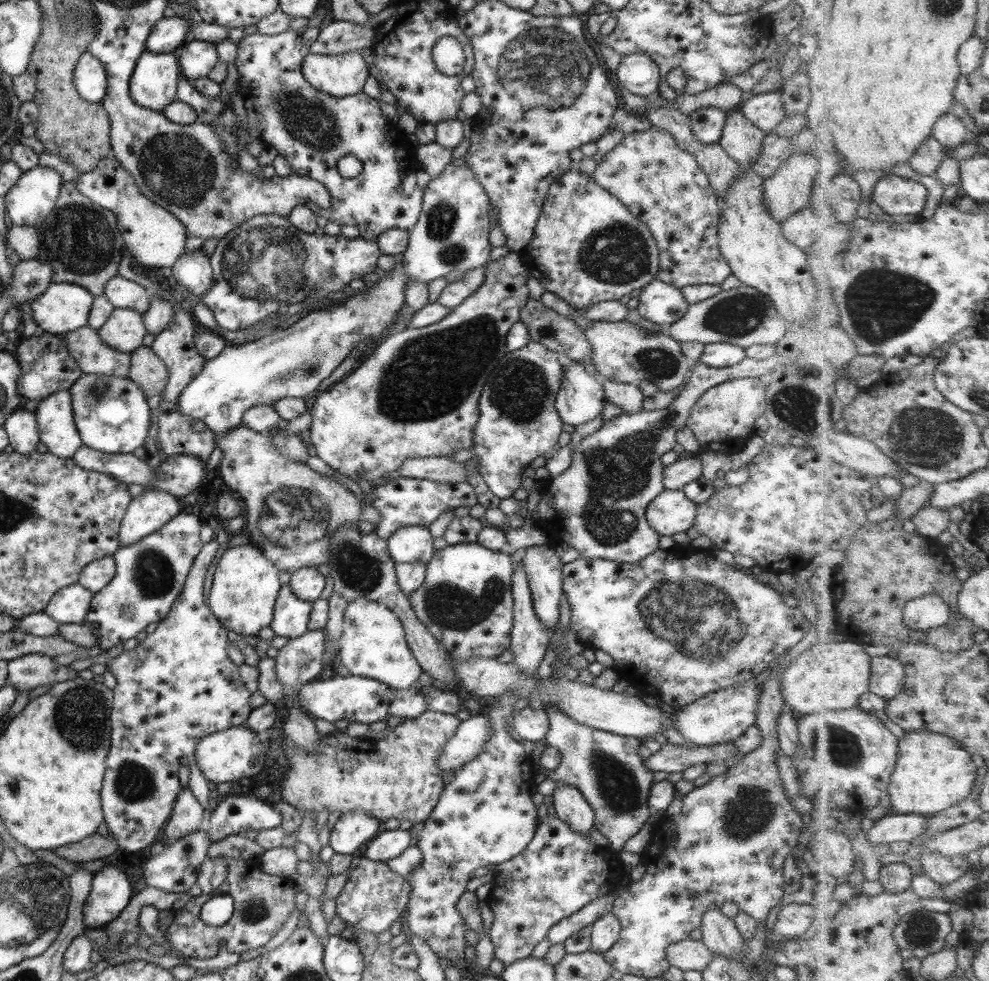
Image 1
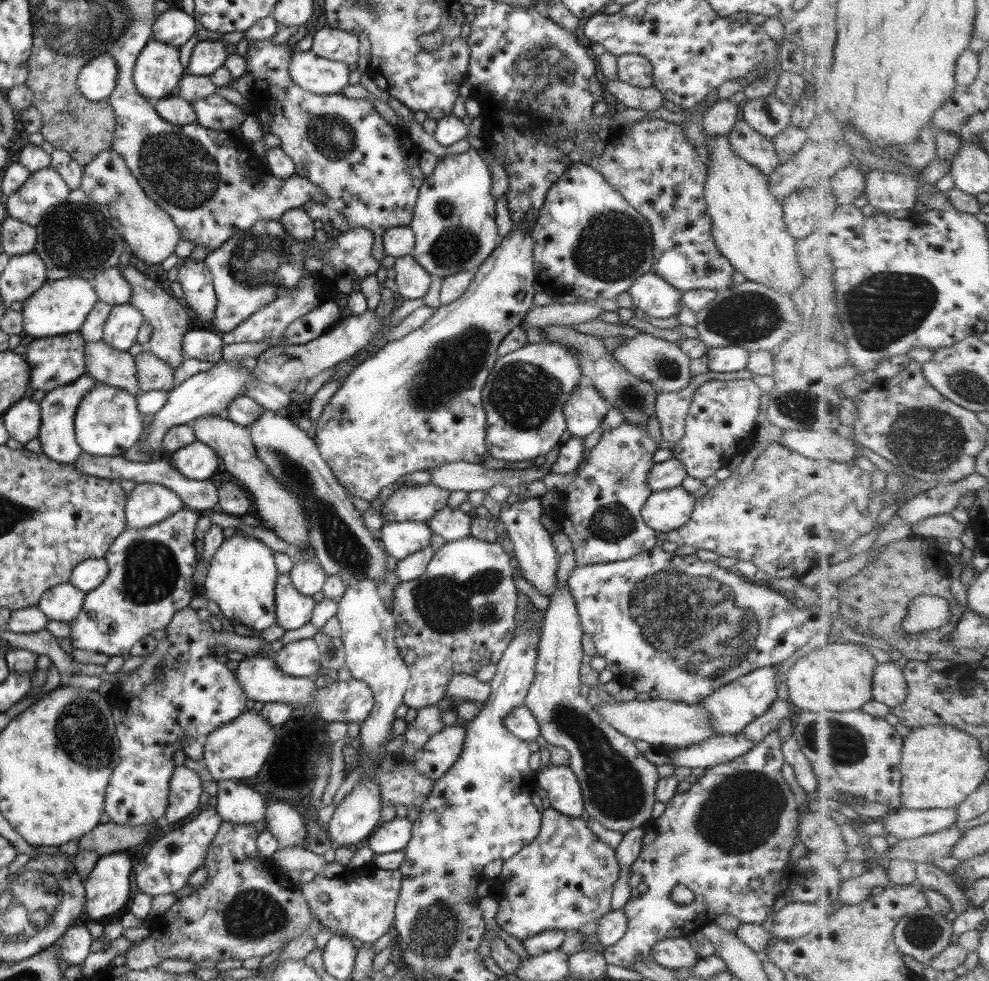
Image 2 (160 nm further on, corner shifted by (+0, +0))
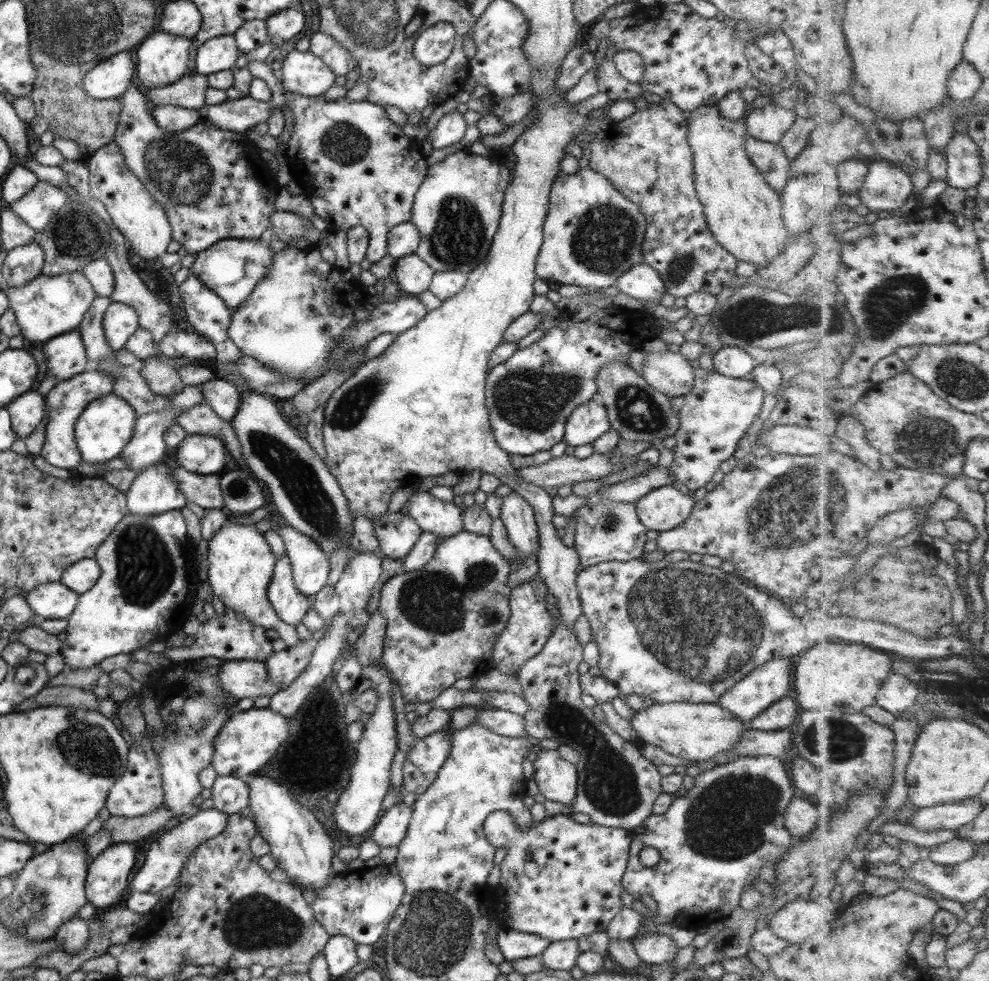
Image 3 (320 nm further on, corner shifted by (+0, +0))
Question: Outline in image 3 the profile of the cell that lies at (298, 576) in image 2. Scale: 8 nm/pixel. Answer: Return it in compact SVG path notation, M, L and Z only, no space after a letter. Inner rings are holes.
M284 522L275 532L284 542L295 588L305 596L315 594L326 584L330 569L328 556L309 535L301 534Z

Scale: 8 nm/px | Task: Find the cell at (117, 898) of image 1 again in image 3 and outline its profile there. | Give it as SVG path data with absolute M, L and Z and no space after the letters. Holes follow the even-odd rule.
M111 843L87 867L84 884L86 903L99 911L108 910L119 902L125 893L127 878L135 864L133 843Z

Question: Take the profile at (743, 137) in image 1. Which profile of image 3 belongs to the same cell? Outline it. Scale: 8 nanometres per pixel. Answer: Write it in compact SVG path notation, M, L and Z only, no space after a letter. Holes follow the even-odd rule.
M745 136L743 148L749 161L755 166L765 184L780 194L789 179L789 162L781 146L757 141Z

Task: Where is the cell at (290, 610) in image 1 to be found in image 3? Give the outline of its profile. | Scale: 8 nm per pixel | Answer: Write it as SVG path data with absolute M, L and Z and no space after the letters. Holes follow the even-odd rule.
M286 553L275 559L266 588L266 599L277 618L293 627L301 624L303 616L309 609L306 596L295 588L292 581L292 568Z

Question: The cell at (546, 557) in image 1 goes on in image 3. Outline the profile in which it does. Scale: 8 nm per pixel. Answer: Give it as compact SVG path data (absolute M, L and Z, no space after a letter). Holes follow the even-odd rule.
M509 492L500 500L500 521L505 527L511 544L524 562L529 554L538 551L537 527L533 509L516 492Z

